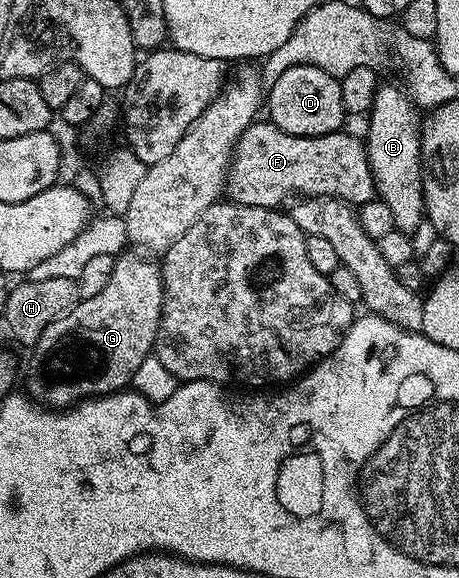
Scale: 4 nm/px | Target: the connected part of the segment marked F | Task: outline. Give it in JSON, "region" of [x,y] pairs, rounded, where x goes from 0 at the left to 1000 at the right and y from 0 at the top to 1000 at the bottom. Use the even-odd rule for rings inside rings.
{"region":[[[586,211],[545,215],[510,247],[488,332],[508,351],[599,363],[643,343],[669,339],[721,339],[765,356],[819,339],[797,253],[782,237],[778,242],[760,235],[754,225],[695,235],[619,232],[619,225]]]}

